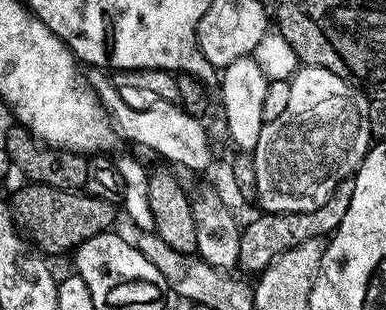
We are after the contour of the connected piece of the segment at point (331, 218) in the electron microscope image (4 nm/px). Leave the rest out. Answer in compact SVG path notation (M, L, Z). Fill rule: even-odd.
M353 177L340 181L337 188L323 206L313 211L292 211L292 212L264 212L240 230L239 240L241 241L239 267L242 270L261 273L274 261L277 256L287 252L291 248L303 243L303 241L326 238L334 234L341 221L344 220L345 212L353 199L354 186L356 181Z

